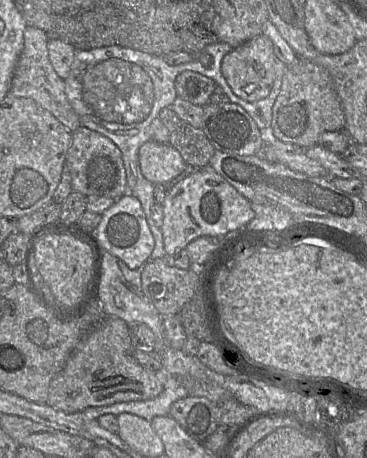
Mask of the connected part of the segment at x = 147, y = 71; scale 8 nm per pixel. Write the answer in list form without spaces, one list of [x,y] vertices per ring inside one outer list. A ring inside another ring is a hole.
[[[216,41],[210,45],[207,45],[204,50],[202,52],[204,53],[207,53],[209,54],[209,58],[210,60],[212,60],[212,64],[211,66],[207,67],[207,66],[203,66],[202,63],[200,62],[199,60],[199,56],[200,54],[198,55],[198,58],[189,62],[189,63],[185,63],[185,64],[180,64],[180,65],[169,65],[163,57],[161,56],[158,56],[158,55],[152,55],[152,54],[148,54],[148,53],[145,53],[145,52],[141,52],[141,51],[136,51],[136,50],[133,50],[133,49],[130,49],[130,48],[123,48],[123,47],[119,47],[119,46],[109,46],[109,47],[102,47],[102,48],[96,48],[96,49],[91,49],[91,50],[76,50],[75,52],[75,57],[74,57],[74,60],[72,62],[72,65],[71,65],[71,70],[70,70],[70,73],[68,75],[68,77],[64,80],[65,82],[65,92],[66,92],[66,95],[68,97],[68,100],[71,104],[71,106],[73,107],[74,111],[77,113],[77,115],[79,116],[79,119],[80,119],[80,123],[81,123],[81,126],[84,126],[86,128],[89,128],[93,131],[96,131],[102,135],[104,135],[105,137],[108,137],[109,139],[111,139],[117,146],[118,148],[121,150],[121,153],[122,153],[122,158],[123,158],[123,162],[124,162],[124,166],[125,166],[125,171],[126,171],[126,178],[127,178],[127,184],[128,184],[128,191],[129,193],[131,193],[132,195],[134,195],[135,197],[137,197],[142,205],[142,208],[144,210],[144,213],[146,215],[146,218],[147,218],[147,222],[149,224],[149,227],[151,229],[151,232],[154,236],[154,240],[155,240],[155,247],[154,247],[154,250],[152,251],[151,253],[151,256],[149,257],[148,261],[147,262],[151,262],[155,259],[158,259],[158,258],[163,258],[166,256],[166,251],[165,251],[165,248],[164,248],[164,239],[163,239],[163,234],[162,234],[162,231],[161,231],[161,228],[158,228],[156,225],[155,225],[155,222],[154,220],[152,219],[151,217],[151,207],[154,203],[156,203],[155,201],[155,198],[154,198],[154,186],[155,184],[152,183],[151,181],[147,180],[144,175],[142,174],[141,172],[141,168],[140,168],[140,161],[139,161],[139,149],[140,147],[147,141],[150,141],[151,140],[151,136],[150,136],[150,124],[151,122],[156,118],[158,117],[159,115],[159,112],[165,108],[165,107],[170,107],[174,100],[177,98],[177,94],[176,94],[176,89],[175,89],[175,79],[176,77],[184,72],[184,71],[193,71],[193,72],[197,72],[199,74],[202,74],[212,80],[215,81],[215,83],[220,86],[223,91],[226,93],[226,95],[228,96],[230,102],[234,103],[234,104],[237,104],[239,106],[241,106],[250,116],[251,118],[254,120],[254,122],[256,123],[257,127],[265,134],[269,134],[270,135],[270,128],[271,128],[271,122],[272,122],[272,110],[273,110],[273,105],[280,93],[280,90],[281,90],[281,84],[282,84],[282,79],[283,79],[283,75],[285,73],[285,71],[287,70],[287,65],[282,62],[280,59],[278,59],[277,57],[275,58],[275,79],[274,79],[274,82],[273,82],[273,85],[272,85],[272,88],[271,88],[271,91],[269,93],[269,95],[266,97],[266,98],[263,98],[259,101],[256,101],[256,102],[247,102],[243,99],[241,99],[240,97],[238,97],[237,95],[235,95],[231,89],[231,87],[229,86],[228,82],[226,81],[226,79],[224,78],[222,72],[221,72],[221,64],[222,64],[222,60],[223,58],[228,54],[230,53],[231,51],[233,50],[233,47],[230,46],[229,44],[227,43],[224,43],[224,42],[220,42],[220,41]]]

